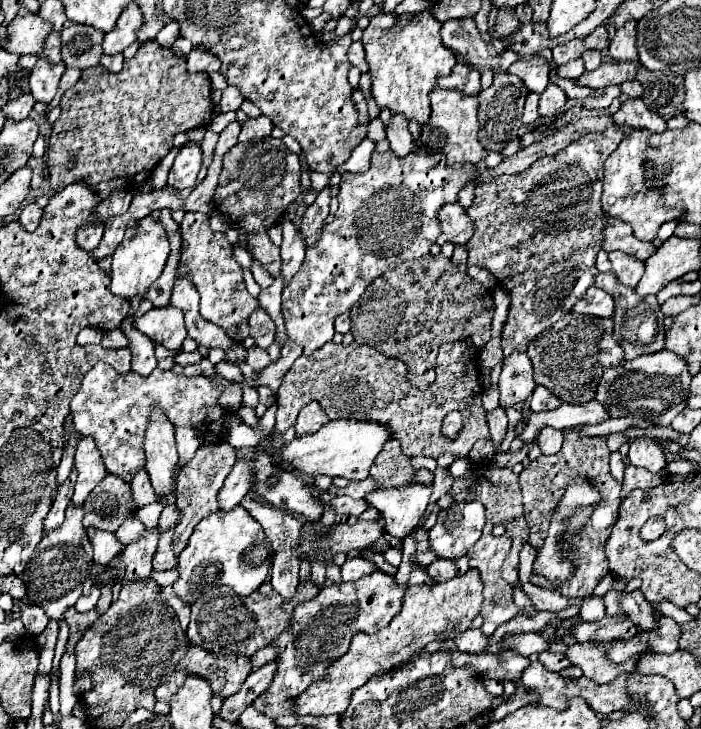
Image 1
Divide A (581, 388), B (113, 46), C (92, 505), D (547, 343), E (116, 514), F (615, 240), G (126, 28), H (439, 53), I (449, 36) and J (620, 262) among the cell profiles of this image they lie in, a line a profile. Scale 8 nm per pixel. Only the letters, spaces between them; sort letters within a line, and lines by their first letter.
A D
B G
C E
F
H
I
J

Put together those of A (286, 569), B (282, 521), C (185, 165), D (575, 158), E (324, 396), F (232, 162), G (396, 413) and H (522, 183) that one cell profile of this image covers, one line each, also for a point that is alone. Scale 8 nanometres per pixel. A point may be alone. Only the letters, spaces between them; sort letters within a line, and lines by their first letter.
A B
C
D H
E G
F

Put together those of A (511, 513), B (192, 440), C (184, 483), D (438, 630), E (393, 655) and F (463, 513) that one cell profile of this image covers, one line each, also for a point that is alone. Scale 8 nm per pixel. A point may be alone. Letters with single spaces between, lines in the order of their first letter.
A
B
C
D E
F

